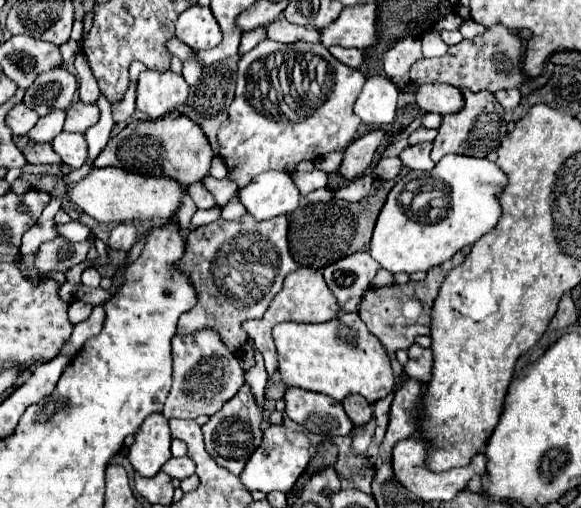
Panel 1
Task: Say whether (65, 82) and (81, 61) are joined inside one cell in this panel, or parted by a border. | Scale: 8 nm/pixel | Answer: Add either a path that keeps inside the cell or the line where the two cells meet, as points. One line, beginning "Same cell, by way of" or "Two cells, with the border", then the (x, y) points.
Two cells, with the border (75, 75), (79, 83), (79, 89), (77, 90), (77, 98)

